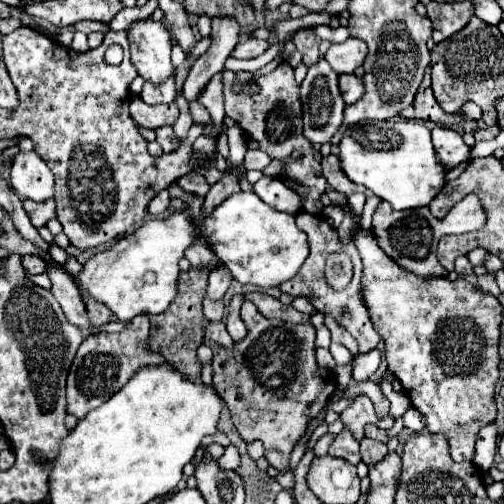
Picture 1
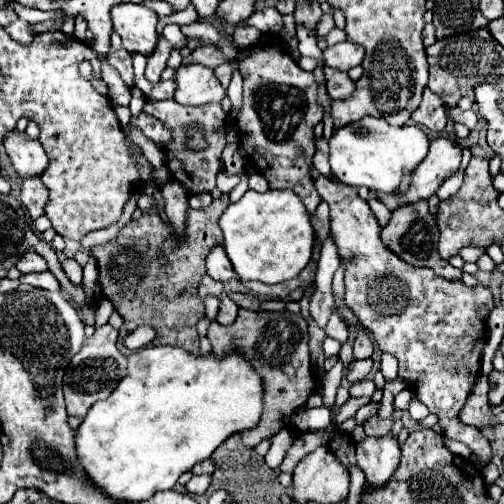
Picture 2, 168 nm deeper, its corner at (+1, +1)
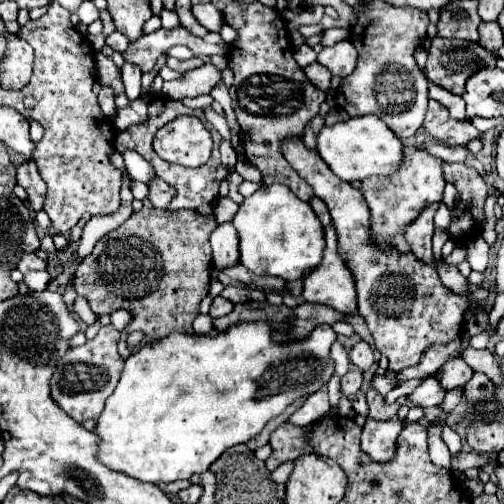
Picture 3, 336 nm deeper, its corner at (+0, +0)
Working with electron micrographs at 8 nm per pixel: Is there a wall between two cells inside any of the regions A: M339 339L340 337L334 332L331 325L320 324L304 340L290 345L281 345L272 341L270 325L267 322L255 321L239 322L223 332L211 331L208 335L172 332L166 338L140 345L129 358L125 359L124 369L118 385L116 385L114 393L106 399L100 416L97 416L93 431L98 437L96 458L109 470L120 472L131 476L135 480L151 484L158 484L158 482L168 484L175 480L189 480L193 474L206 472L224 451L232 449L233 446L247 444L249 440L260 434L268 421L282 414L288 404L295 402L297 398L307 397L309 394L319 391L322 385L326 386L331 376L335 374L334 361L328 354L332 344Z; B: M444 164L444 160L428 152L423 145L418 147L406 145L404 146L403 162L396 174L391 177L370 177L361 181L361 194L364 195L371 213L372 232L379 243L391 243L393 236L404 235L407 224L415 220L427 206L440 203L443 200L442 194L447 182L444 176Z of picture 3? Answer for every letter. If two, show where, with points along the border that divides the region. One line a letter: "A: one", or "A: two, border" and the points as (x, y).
A: one
B: one

